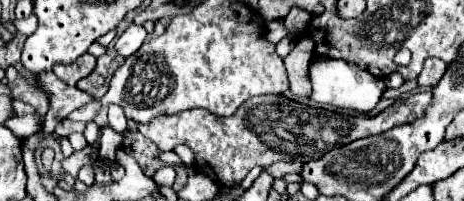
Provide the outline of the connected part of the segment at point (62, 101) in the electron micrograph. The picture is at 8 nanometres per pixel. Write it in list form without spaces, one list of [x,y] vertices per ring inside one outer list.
[[[53,71],[39,73],[37,85],[49,97],[49,111],[47,111],[47,117],[43,123],[43,131],[47,131],[47,133],[53,133],[55,125],[61,119],[65,119],[73,109],[79,109],[79,107],[95,101],[93,95],[83,93],[77,87],[69,87],[67,83],[57,79]]]

